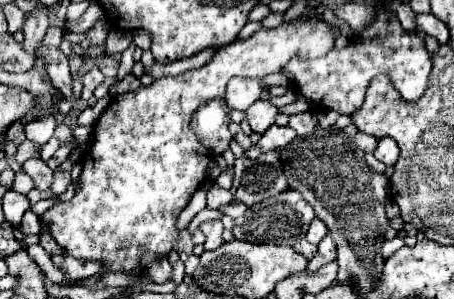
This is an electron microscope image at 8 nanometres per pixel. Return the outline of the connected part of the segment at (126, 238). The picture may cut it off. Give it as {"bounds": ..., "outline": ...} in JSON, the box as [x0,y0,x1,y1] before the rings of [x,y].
{"bounds":[40,18,336,274],"outline":[[[294,18],[282,22],[276,28],[262,28],[246,40],[234,40],[220,48],[214,58],[200,70],[184,72],[176,78],[158,78],[150,86],[140,86],[134,92],[114,96],[106,112],[100,116],[94,128],[94,144],[82,156],[82,182],[80,192],[70,202],[54,204],[40,216],[40,224],[52,234],[52,238],[66,250],[66,254],[80,260],[102,260],[108,270],[120,270],[124,274],[142,274],[142,270],[158,258],[164,258],[178,236],[174,226],[178,214],[186,208],[196,188],[206,178],[210,152],[196,140],[190,130],[190,118],[194,110],[214,98],[224,98],[224,90],[230,78],[264,78],[280,72],[294,56],[320,58],[326,56],[336,42],[336,28],[322,18],[302,20]]]}

